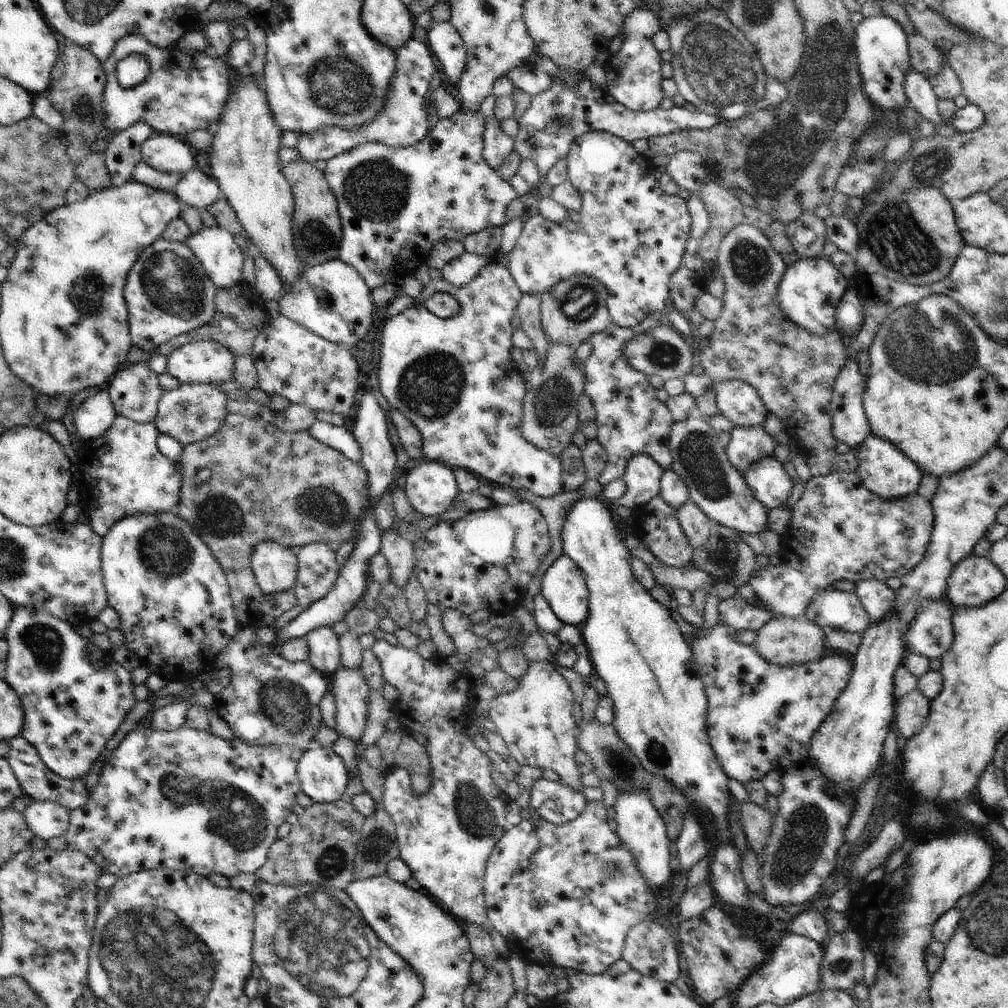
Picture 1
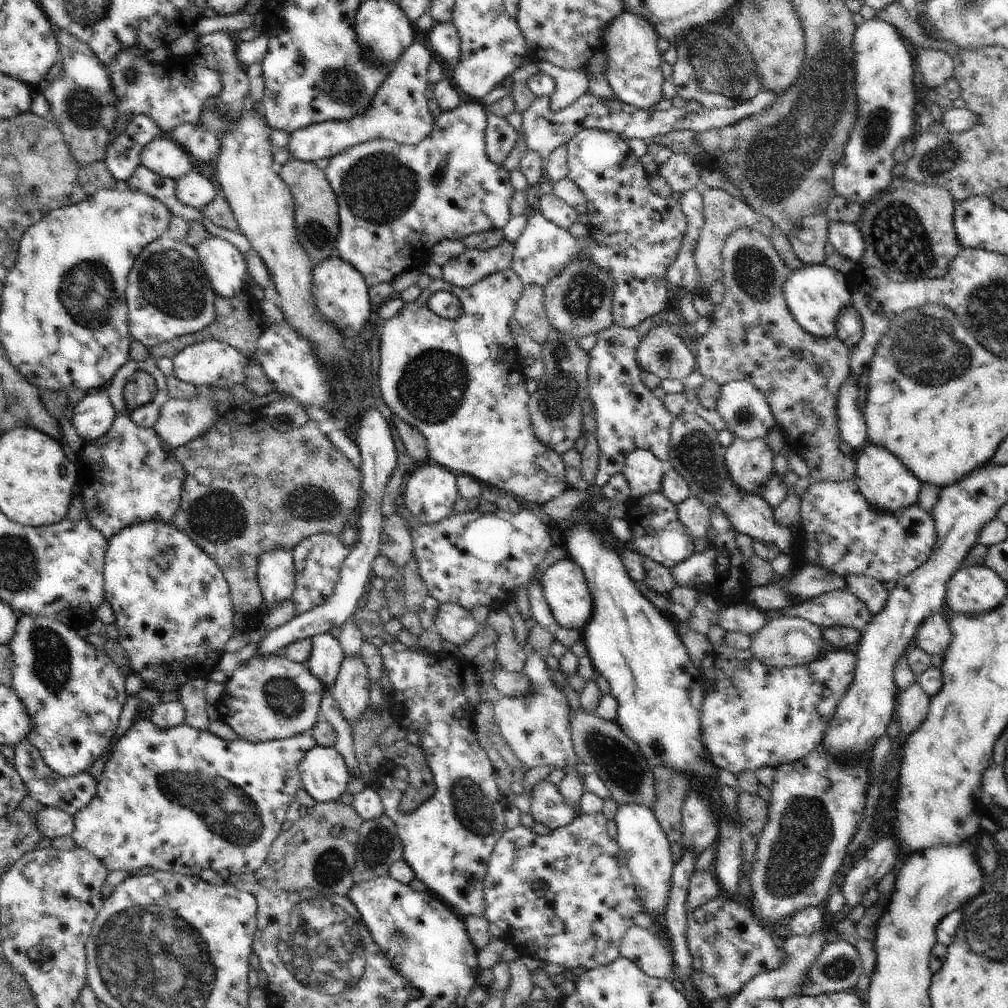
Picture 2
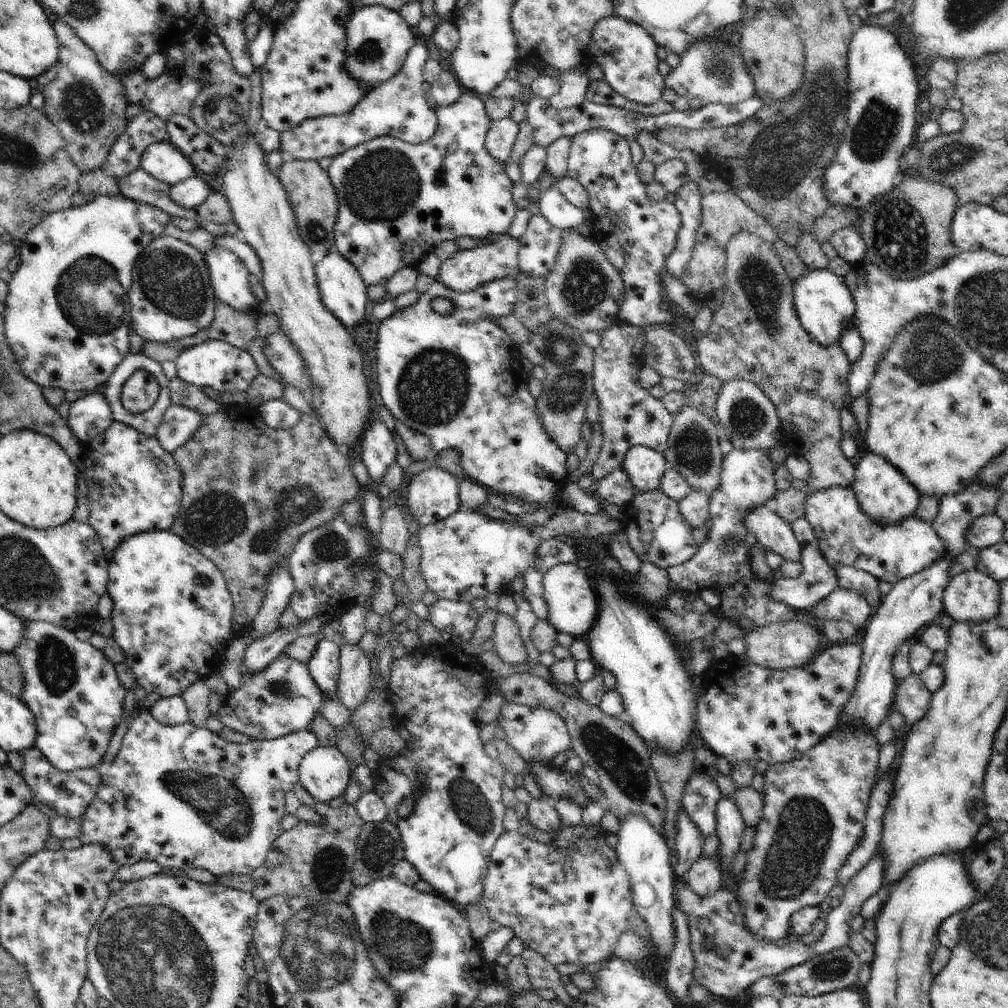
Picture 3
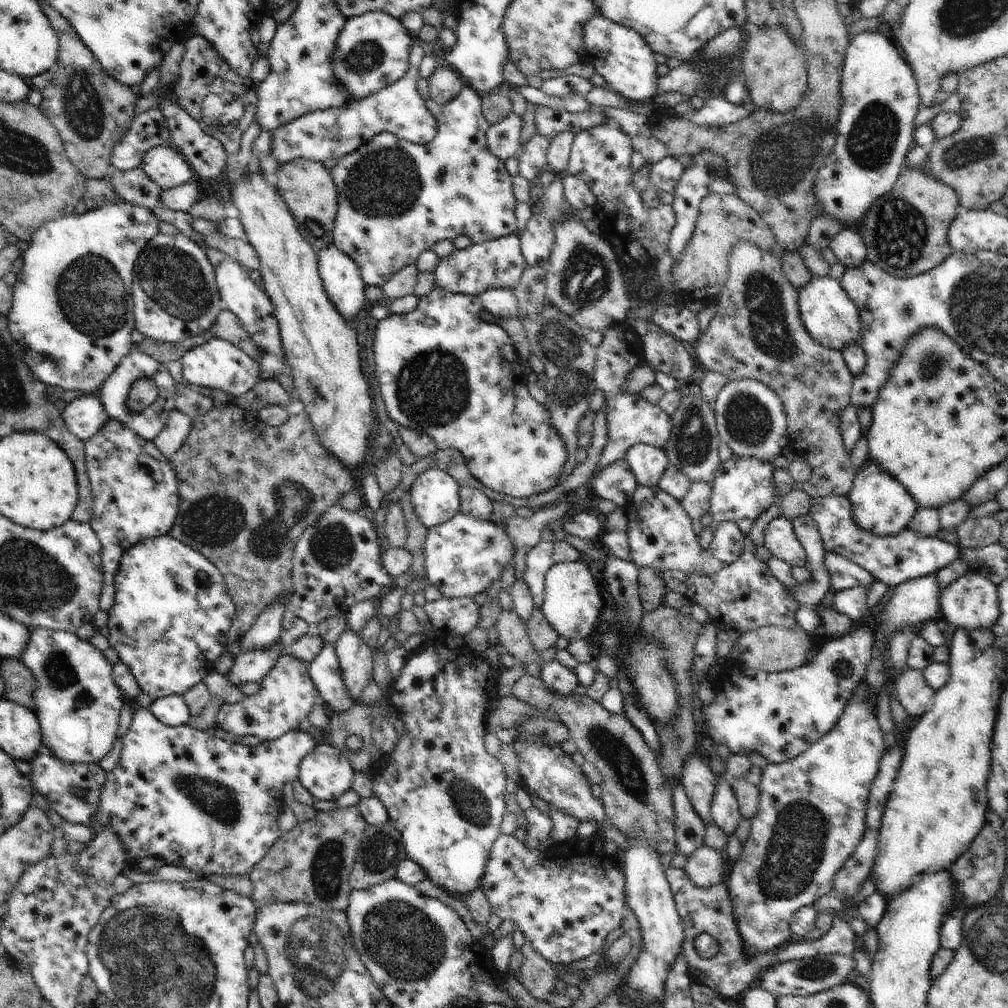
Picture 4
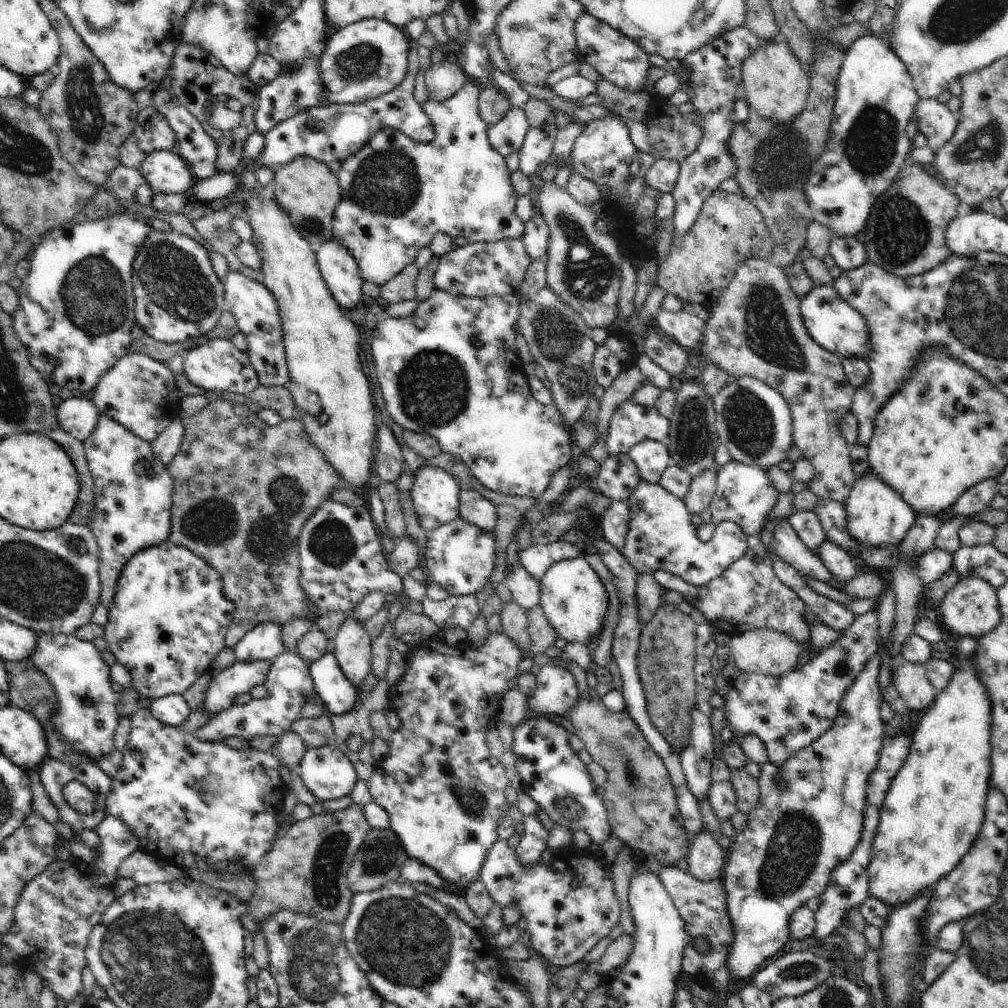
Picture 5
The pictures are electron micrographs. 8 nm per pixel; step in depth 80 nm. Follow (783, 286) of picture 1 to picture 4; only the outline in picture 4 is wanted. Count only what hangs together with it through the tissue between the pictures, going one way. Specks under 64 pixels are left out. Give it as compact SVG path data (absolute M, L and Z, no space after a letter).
M830 276L813 278L799 290L799 313L804 328L814 339L826 348L842 352L847 346L861 346L861 320L858 307L848 298L838 280Z

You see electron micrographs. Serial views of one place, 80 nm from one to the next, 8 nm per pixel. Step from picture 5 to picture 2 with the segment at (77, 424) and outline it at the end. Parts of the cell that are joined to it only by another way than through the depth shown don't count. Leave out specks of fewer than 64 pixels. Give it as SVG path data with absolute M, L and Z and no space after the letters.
M106 391L87 394L73 408L71 422L84 442L93 441L112 428L117 417Z

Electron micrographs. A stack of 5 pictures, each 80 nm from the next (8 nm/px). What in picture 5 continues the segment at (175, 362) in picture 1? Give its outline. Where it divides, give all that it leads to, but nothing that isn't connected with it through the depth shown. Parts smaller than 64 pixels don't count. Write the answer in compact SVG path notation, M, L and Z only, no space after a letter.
M212 339L187 351L184 358L184 375L191 384L203 390L247 395L259 386L258 374L247 352L238 350L231 340Z

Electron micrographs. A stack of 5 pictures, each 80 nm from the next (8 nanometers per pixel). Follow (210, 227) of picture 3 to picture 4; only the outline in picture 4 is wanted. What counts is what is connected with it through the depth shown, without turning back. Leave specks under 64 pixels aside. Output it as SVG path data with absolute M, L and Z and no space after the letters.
M140 167L119 171L107 177L116 194L126 203L154 208L161 205L160 193L163 188L155 183Z

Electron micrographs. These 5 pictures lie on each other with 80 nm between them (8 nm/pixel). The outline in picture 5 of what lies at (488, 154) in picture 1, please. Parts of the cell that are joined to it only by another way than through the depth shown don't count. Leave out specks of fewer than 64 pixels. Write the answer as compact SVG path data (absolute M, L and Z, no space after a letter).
M510 108L510 112L489 128L487 136L490 146L502 157L519 152L530 126L523 108Z

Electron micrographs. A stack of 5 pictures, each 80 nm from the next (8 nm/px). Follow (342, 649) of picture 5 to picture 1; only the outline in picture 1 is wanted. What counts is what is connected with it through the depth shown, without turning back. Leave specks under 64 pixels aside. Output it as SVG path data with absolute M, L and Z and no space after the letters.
M361 666L358 668L340 667L330 678L330 691L337 704L336 724L334 728L340 736L348 737L355 742L361 739L367 723L369 694L371 686L366 682Z

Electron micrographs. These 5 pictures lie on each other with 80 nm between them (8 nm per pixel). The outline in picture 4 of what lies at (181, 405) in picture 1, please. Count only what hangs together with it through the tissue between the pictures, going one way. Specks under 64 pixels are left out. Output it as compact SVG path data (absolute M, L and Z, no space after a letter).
M174 409L169 414L168 422L160 433L153 440L154 446L168 459L171 460L172 455L184 444L184 439L190 434L192 428L193 418L180 412L178 409Z

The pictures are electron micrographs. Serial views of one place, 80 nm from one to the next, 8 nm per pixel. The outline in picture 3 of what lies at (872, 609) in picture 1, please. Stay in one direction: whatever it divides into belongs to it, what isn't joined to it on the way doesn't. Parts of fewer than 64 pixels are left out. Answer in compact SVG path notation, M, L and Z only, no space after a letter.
M836 565L834 570L840 587L846 590L857 590L867 598L872 608L880 605L882 596L878 593L879 580L877 578L869 572L850 565Z

